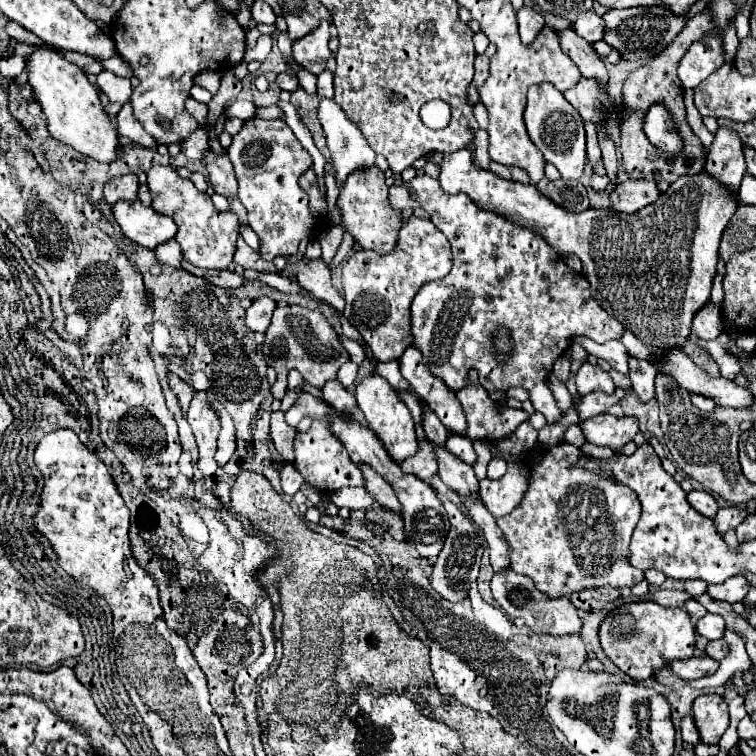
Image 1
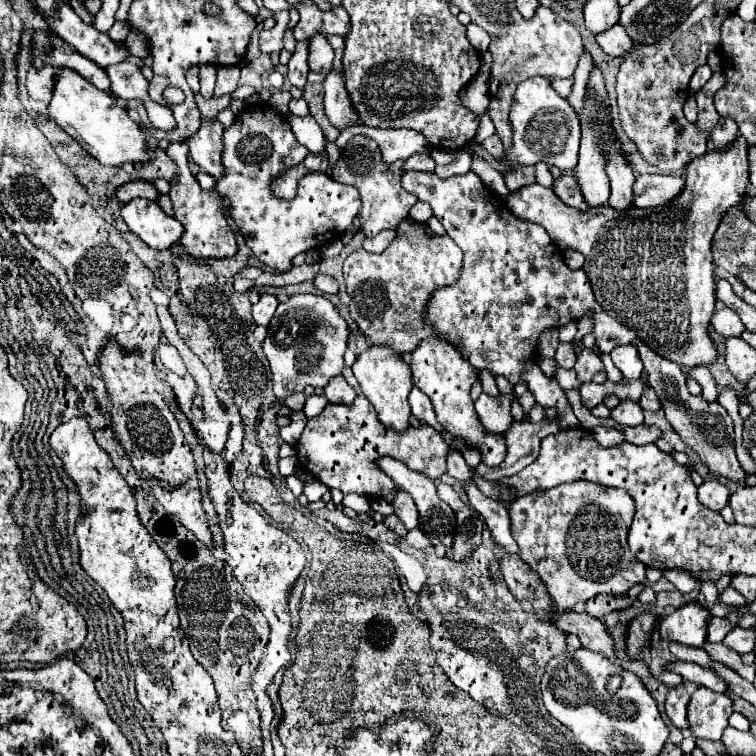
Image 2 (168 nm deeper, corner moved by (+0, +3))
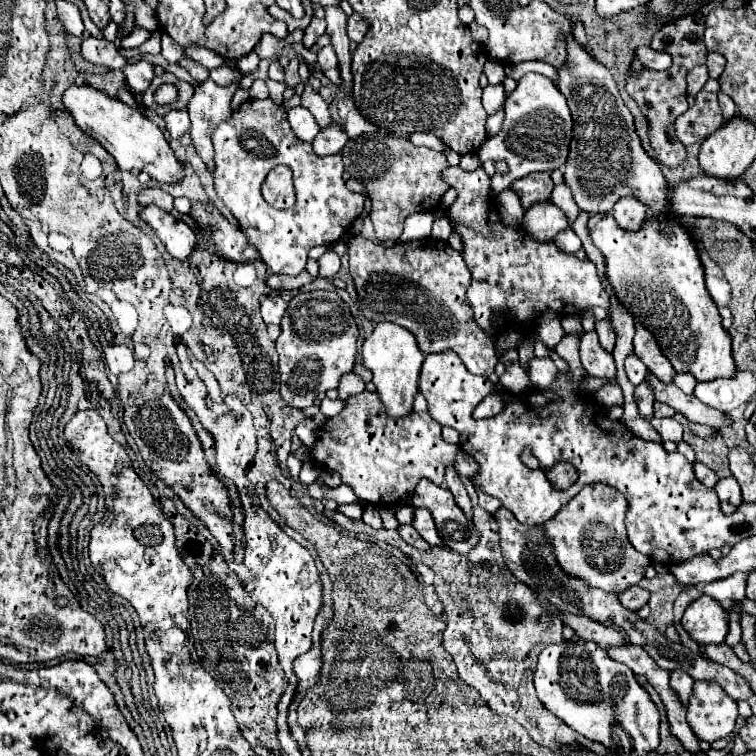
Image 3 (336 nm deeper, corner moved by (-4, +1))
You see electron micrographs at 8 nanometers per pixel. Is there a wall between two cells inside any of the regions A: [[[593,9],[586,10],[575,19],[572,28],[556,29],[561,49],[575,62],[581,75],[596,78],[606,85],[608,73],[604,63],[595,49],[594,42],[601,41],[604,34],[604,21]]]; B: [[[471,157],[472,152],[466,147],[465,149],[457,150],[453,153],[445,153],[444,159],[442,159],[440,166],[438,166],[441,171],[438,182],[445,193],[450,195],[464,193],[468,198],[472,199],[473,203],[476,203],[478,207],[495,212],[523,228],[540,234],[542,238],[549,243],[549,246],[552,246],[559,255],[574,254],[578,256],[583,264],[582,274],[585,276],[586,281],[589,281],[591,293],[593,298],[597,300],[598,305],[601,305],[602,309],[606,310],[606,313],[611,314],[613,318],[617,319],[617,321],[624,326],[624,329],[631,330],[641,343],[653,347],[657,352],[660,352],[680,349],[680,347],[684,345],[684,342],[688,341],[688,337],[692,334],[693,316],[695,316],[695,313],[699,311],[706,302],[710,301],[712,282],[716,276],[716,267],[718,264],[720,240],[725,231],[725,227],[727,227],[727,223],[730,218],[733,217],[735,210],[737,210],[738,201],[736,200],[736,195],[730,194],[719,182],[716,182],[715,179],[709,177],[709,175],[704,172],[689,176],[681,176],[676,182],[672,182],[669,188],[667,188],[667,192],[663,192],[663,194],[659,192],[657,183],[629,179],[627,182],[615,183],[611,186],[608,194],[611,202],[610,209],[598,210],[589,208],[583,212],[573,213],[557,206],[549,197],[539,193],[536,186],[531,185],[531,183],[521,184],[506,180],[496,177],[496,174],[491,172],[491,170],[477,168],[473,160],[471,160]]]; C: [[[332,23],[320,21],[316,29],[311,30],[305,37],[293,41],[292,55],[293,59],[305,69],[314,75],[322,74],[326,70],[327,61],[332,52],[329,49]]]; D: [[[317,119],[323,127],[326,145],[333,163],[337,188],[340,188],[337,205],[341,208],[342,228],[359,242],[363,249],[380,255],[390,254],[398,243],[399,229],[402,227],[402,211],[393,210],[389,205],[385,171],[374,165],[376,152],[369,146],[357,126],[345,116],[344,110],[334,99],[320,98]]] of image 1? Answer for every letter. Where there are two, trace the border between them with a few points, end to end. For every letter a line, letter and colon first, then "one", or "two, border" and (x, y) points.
A: two, border (571, 28), (582, 37), (592, 45)
B: two, border (660, 193), (651, 203), (644, 205), (633, 213), (610, 209)
C: one
D: two, border (373, 165), (366, 169), (356, 169), (344, 181), (340, 189)

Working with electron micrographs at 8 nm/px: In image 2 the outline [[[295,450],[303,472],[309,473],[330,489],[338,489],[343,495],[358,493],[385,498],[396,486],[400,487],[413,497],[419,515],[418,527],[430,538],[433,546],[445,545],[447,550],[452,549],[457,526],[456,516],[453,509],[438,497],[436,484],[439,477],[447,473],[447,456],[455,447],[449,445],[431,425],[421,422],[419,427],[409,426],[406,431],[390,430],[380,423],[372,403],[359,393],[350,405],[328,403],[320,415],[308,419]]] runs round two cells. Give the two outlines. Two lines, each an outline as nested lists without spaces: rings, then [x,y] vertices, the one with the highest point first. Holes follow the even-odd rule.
[[[359,393],[350,405],[328,403],[320,415],[308,419],[295,450],[303,472],[309,473],[330,489],[338,489],[343,495],[358,493],[385,498],[396,485],[378,467],[379,459],[391,457],[401,461],[412,471],[438,481],[439,477],[447,473],[447,456],[455,447],[449,445],[427,423],[421,422],[419,427],[409,426],[406,431],[390,430],[380,423],[372,403]]]
[[[388,456],[379,459],[377,465],[384,473],[386,473],[390,480],[395,482],[396,486],[409,494],[410,497],[413,497],[419,515],[420,523],[418,527],[430,538],[433,546],[445,545],[447,550],[452,549],[457,526],[456,516],[453,509],[438,497],[436,487],[437,481],[429,479],[429,477],[418,473],[418,471],[412,471],[412,469],[409,469],[409,467],[404,465],[401,461],[392,459]]]

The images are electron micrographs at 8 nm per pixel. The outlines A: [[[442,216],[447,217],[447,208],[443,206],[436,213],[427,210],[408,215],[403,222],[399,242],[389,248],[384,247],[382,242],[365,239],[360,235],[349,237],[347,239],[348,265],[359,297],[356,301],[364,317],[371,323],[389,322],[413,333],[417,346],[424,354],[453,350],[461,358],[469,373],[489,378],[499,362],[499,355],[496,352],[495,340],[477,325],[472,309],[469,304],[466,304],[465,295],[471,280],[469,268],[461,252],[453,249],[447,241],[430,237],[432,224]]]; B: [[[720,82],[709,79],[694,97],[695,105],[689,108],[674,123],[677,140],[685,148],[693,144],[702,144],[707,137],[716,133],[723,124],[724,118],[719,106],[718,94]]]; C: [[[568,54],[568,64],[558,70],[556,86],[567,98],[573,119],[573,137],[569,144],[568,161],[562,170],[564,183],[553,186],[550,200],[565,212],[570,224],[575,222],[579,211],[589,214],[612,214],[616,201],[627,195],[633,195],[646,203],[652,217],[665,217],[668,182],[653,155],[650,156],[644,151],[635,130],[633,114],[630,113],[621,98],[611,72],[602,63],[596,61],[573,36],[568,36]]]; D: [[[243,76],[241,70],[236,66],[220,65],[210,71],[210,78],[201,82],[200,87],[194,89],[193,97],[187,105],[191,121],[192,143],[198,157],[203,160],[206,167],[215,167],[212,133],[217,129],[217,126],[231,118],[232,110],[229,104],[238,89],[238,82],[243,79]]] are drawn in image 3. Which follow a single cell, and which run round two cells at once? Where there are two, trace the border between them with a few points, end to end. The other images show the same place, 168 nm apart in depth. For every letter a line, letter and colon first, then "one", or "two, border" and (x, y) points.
A: two, border (429, 237), (425, 236), (417, 240), (399, 242)
B: one
C: two, border (564, 184), (570, 188), (574, 202), (580, 210)
D: two, border (209, 78), (220, 85), (237, 84)

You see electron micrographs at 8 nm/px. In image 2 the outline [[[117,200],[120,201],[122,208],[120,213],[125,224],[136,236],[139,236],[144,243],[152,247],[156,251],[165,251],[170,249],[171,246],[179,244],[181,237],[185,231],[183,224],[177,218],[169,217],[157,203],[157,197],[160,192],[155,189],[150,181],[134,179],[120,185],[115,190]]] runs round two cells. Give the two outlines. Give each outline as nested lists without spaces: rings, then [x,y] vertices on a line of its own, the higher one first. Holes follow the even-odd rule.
[[[134,179],[120,185],[120,187],[115,190],[115,195],[122,205],[136,198],[144,198],[156,202],[157,197],[160,196],[160,192],[155,189],[155,185],[153,185],[152,182]]]
[[[144,198],[122,204],[120,213],[125,224],[144,243],[156,251],[165,251],[179,244],[185,231],[177,218],[169,217],[159,205]]]

